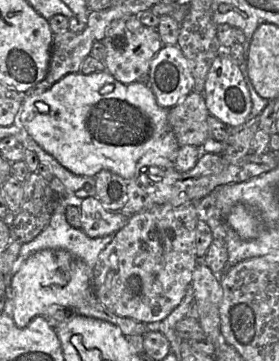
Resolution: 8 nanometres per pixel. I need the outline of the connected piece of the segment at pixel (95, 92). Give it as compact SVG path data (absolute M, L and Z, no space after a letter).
M106 70L88 75L67 74L47 90L38 94L23 94L19 121L29 136L70 172L94 177L101 170L109 170L126 180L142 166L145 154L157 154L175 161L178 142L168 123L168 109L159 106L148 84L124 84Z

